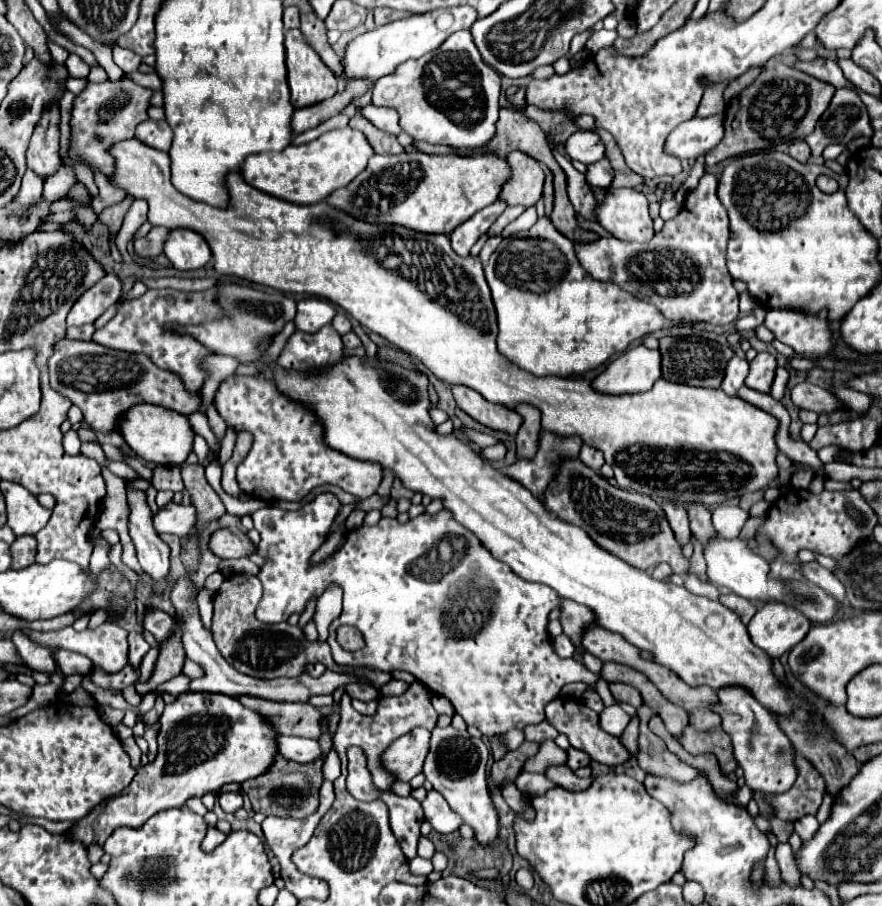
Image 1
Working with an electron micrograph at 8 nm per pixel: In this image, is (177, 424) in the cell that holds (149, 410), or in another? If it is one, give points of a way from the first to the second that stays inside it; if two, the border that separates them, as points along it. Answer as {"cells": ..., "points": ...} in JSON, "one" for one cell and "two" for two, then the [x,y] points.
{"cells":"one","points":[[163,418]]}

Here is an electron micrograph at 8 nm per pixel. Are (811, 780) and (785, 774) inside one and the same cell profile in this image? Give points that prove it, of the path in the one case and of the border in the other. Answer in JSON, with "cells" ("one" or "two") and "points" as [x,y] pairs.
{"cells":"two","points":[[770,796],[772,794],[785,793],[795,784],[797,772],[794,762],[797,755]]}

